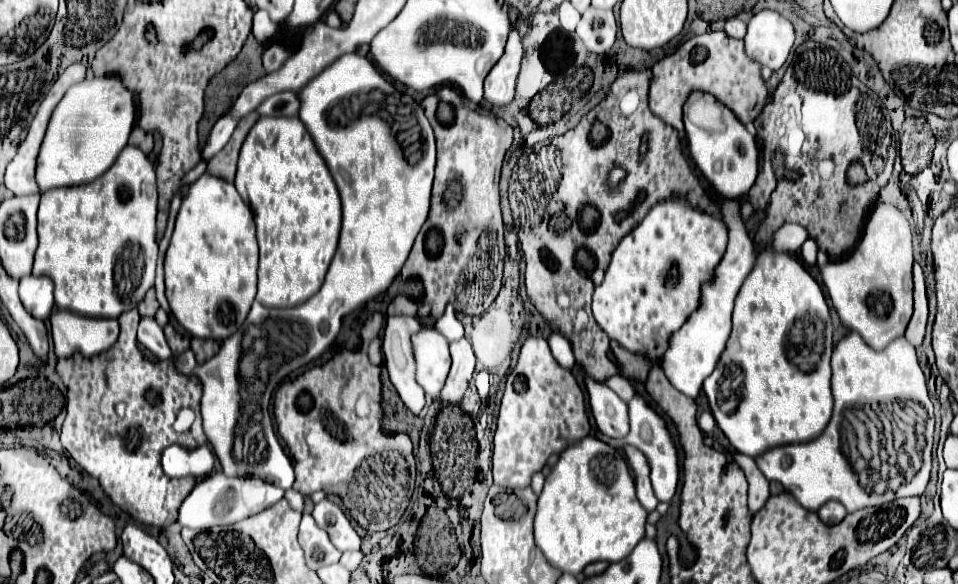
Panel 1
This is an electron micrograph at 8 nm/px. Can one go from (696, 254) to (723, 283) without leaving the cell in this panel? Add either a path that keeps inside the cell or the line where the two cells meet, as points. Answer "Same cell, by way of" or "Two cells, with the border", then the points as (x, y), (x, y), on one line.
Two cells, with the border (685, 322), (700, 307), (702, 286), (713, 281), (716, 266), (719, 265), (723, 255), (726, 253), (729, 228), (720, 218)

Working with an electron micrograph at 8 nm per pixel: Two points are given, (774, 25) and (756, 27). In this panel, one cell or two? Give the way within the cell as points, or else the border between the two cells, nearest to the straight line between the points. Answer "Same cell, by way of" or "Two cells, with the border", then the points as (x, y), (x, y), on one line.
Same cell, by way of (765, 27)

